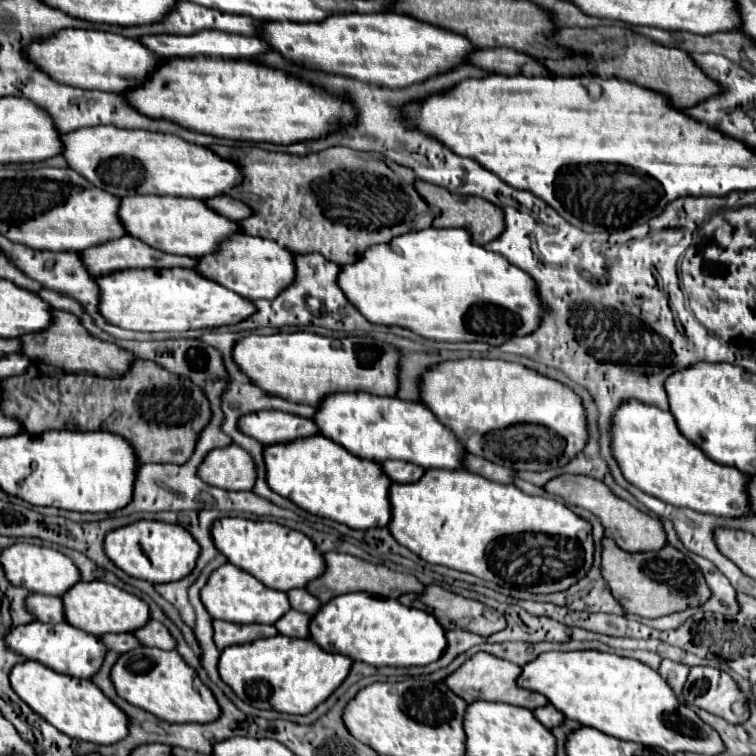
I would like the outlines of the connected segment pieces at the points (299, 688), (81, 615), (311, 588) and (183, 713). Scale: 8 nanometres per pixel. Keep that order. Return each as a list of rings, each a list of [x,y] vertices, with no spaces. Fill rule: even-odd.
[[[277,634],[273,638],[259,638],[247,644],[225,648],[219,656],[219,676],[221,680],[249,706],[261,708],[261,710],[277,710],[277,708],[303,708],[303,714],[309,714],[319,702],[323,702],[349,674],[353,660],[341,656],[341,654],[329,654],[321,650],[311,640],[301,638],[287,638],[283,634]]]
[[[101,580],[75,584],[75,588],[71,588],[71,592],[67,592],[67,596],[63,598],[63,606],[67,624],[83,628],[83,632],[91,632],[95,636],[107,632],[131,632],[135,628],[141,628],[149,620],[149,608],[141,598]]]
[[[327,552],[327,554],[323,554],[323,560],[325,560],[323,576],[311,580],[305,586],[307,592],[311,592],[321,602],[327,602],[327,600],[331,600],[339,594],[359,592],[359,590],[367,592],[367,594],[373,594],[373,596],[381,596],[381,598],[397,598],[405,592],[423,592],[423,588],[425,588],[421,582],[417,582],[415,576],[399,574],[399,572],[389,570],[387,566],[377,566],[377,564],[371,564],[371,562],[365,562],[365,560],[359,560],[355,556],[349,556],[349,554]]]
[[[139,646],[127,654],[121,654],[111,668],[111,682],[115,692],[133,706],[139,706],[159,720],[173,722],[211,722],[219,716],[219,706],[211,690],[197,678],[195,670],[175,652]],[[197,714],[197,716],[189,716]]]

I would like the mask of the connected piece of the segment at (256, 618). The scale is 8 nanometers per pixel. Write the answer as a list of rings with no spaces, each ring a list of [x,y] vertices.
[[[229,562],[211,572],[207,584],[201,588],[201,600],[211,618],[231,620],[235,624],[273,624],[291,608],[285,592],[263,586],[257,578]]]

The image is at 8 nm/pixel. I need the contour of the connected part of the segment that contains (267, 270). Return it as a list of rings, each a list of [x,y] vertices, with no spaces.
[[[237,232],[223,238],[217,244],[217,250],[209,252],[209,256],[199,256],[199,264],[193,270],[247,300],[273,300],[293,280],[293,254],[271,240]]]

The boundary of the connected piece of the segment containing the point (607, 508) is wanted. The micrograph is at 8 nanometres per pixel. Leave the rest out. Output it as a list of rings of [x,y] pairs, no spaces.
[[[561,474],[561,476],[551,478],[543,488],[545,488],[545,492],[559,496],[565,502],[575,504],[575,506],[599,516],[599,520],[605,528],[605,536],[611,536],[611,540],[615,540],[615,544],[619,544],[619,548],[623,548],[625,552],[649,552],[649,550],[659,550],[667,544],[659,518],[647,516],[647,514],[639,512],[635,506],[631,506],[629,502],[613,496],[611,490],[601,480],[595,480],[591,476]]]

